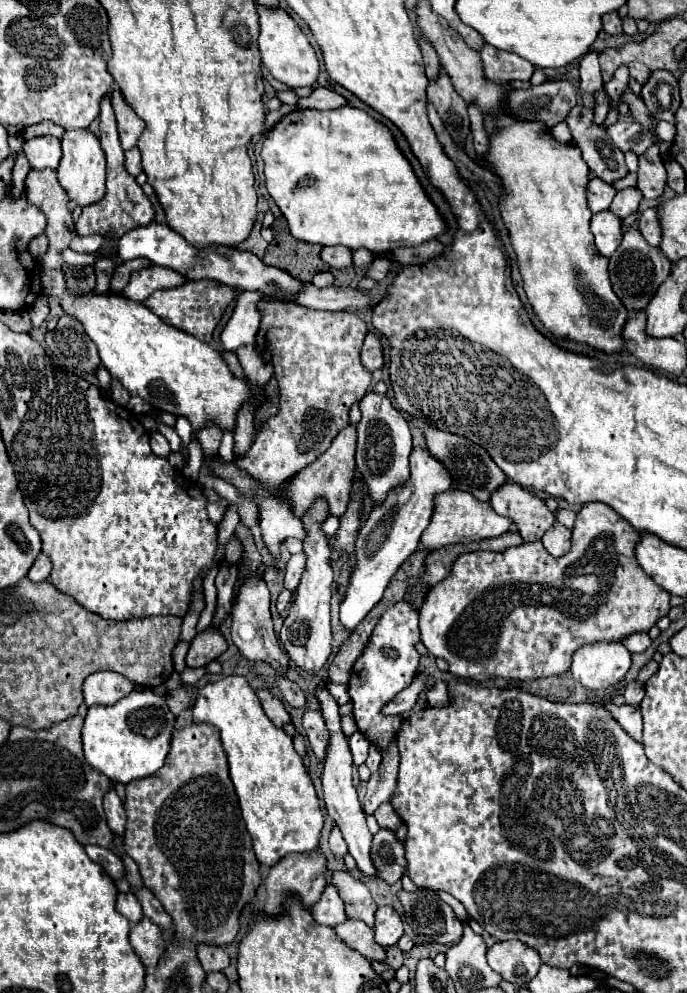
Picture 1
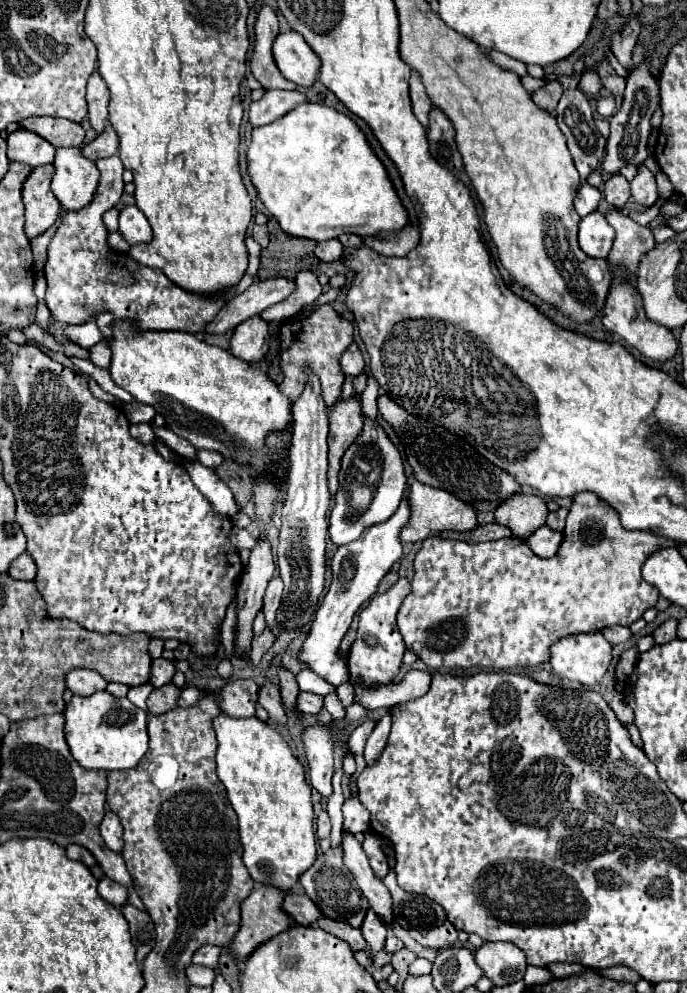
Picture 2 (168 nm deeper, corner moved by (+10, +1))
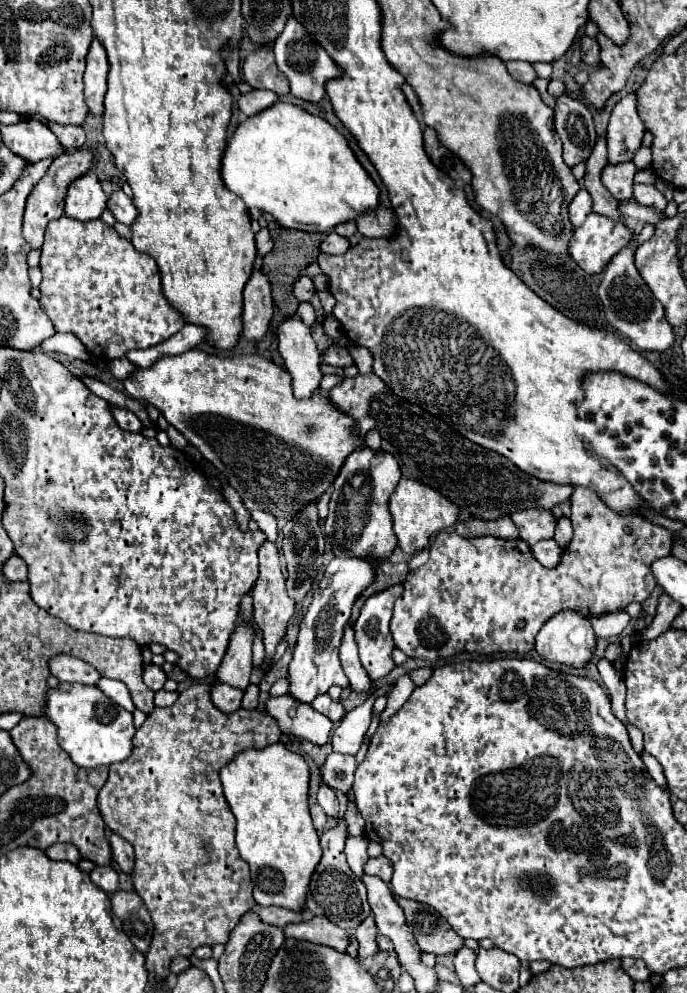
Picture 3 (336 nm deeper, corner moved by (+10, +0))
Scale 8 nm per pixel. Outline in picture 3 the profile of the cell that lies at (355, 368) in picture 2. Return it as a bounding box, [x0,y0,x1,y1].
[322,345,352,367]

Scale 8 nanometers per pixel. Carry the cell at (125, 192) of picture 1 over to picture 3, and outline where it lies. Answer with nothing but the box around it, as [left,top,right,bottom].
[84,37,108,115]

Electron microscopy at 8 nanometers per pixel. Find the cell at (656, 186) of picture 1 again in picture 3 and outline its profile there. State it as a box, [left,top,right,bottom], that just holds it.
[634,185,666,211]

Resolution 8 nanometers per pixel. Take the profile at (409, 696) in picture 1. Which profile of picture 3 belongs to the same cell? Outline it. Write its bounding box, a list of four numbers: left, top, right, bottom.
[318,783,340,819]

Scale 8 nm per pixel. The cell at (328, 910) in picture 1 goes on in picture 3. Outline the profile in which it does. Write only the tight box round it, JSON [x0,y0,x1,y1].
[256,907,302,927]

